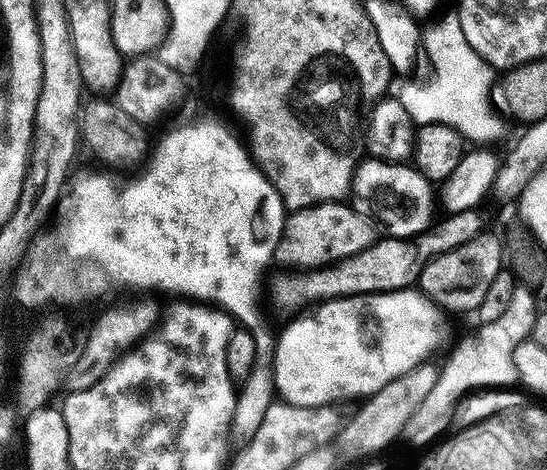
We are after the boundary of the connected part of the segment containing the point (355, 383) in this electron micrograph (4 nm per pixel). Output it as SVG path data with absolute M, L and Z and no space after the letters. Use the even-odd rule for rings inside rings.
M420 290L345 296L342 300L326 301L314 312L314 316L292 319L276 337L273 383L276 395L288 404L323 408L336 405L336 400L344 396L371 397L383 390L387 382L426 363L445 340L446 313Z

